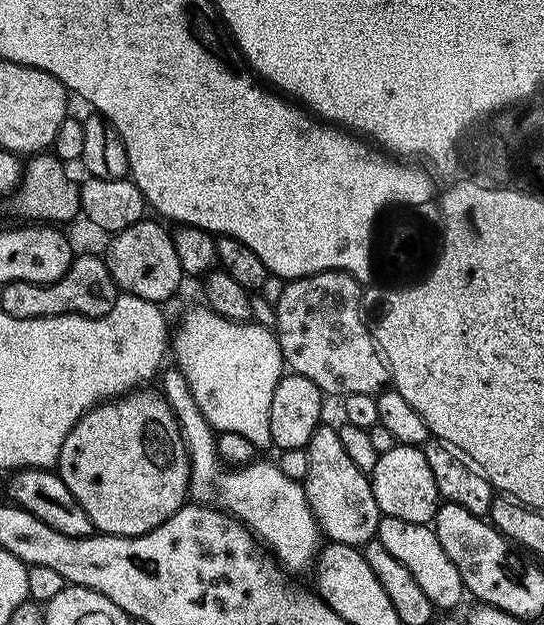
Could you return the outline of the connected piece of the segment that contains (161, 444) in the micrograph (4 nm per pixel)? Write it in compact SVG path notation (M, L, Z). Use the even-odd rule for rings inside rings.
M135 388L130 393L123 394L121 398L112 398L99 402L68 432L68 436L60 448L56 472L64 480L68 492L72 492L72 496L76 496L80 508L84 508L84 512L88 512L95 531L104 534L119 534L121 538L135 538L138 534L147 534L148 531L154 530L160 524L164 524L164 520L171 518L187 501L190 494L190 453L186 451L186 437L182 434L178 417L168 404L165 394L157 389L154 389L155 391L150 389L154 388Z

